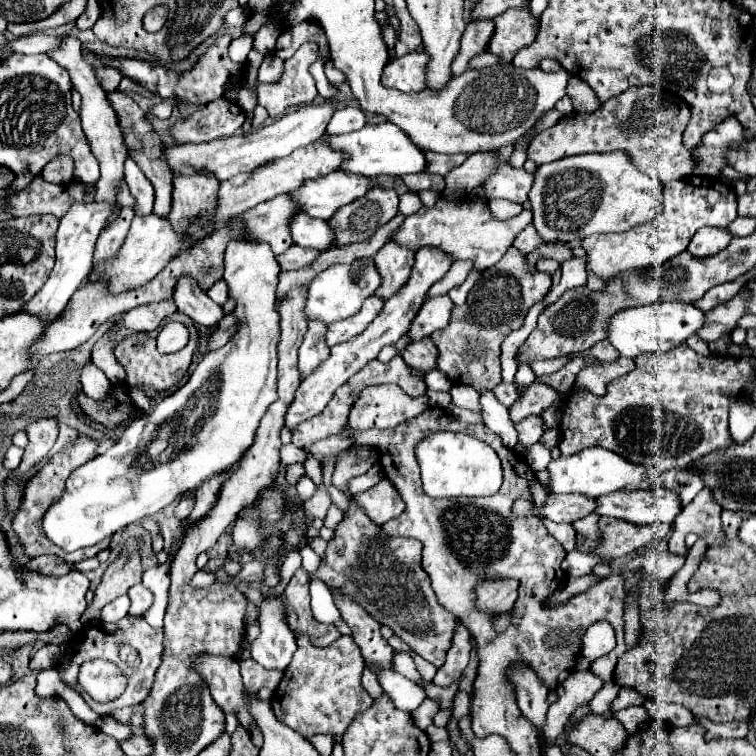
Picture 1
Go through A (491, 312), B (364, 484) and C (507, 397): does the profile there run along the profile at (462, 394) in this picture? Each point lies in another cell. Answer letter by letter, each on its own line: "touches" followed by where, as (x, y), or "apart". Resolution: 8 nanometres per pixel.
A: touches (467, 385)
B: apart
C: apart

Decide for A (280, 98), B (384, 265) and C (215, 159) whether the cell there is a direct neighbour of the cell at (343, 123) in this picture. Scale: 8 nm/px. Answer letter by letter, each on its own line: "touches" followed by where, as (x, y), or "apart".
A: apart
B: apart
C: touches (328, 122)

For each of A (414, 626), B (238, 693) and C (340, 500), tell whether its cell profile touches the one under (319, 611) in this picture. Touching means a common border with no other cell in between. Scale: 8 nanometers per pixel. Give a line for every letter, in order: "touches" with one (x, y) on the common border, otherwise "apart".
A: touches (322, 581)
B: apart
C: apart

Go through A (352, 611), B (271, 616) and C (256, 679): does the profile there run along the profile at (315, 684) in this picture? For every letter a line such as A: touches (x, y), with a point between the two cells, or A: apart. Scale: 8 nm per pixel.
A: touches (358, 647)
B: touches (294, 652)
C: touches (278, 682)

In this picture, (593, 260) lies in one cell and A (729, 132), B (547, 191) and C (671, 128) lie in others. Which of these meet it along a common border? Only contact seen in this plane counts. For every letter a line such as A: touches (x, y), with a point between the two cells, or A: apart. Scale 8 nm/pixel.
A: touches (704, 176)
B: touches (617, 231)
C: touches (678, 178)

